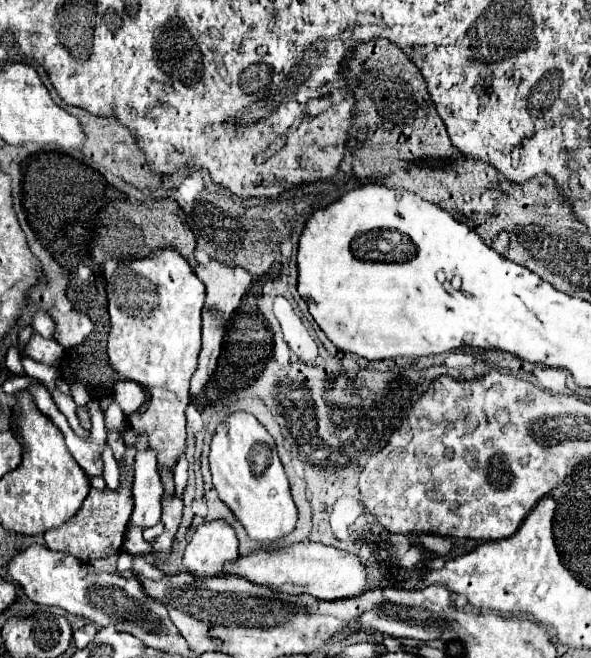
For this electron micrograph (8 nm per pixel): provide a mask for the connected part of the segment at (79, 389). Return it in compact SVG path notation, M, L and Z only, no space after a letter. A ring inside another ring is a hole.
M73 383L71 385L71 397L73 397L73 401L77 406L84 406L89 401L89 393L87 393L83 383Z

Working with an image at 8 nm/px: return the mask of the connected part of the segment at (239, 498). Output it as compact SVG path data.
M229 413L227 419L217 425L211 439L209 467L221 501L235 513L249 537L259 545L271 545L295 529L297 507L291 499L275 441L251 413Z

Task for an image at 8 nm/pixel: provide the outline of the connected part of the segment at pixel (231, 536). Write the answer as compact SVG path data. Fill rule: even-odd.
M205 521L191 535L183 565L197 577L215 577L225 563L237 559L237 545L237 535L227 521Z

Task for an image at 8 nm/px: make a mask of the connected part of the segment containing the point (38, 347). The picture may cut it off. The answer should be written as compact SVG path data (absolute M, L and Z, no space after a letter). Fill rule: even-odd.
M33 333L29 343L23 347L23 355L45 365L57 365L63 359L63 349L53 339L45 339L39 333Z

